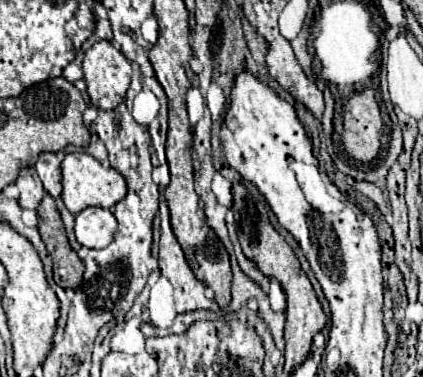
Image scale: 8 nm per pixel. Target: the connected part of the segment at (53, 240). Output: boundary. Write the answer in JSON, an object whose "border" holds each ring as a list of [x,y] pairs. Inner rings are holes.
{"border":[[[44,194],[38,206],[38,220],[40,220],[38,230],[40,230],[42,242],[46,244],[46,250],[54,262],[56,284],[60,288],[78,288],[82,282],[84,264],[68,244],[64,224],[60,220],[54,198],[50,194]]]}

